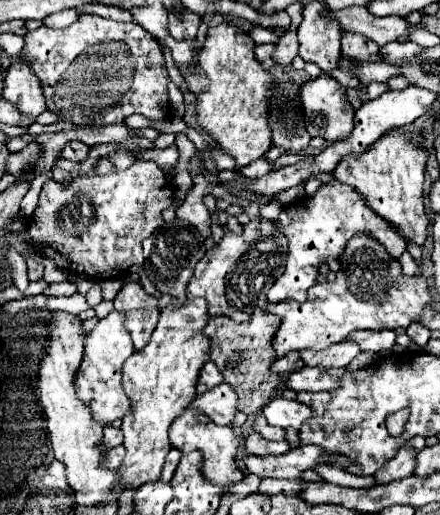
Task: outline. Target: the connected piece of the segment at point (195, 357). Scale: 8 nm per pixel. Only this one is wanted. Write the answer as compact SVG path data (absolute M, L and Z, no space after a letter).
M172 299L172 303L160 313L160 321L150 343L126 359L122 367L122 387L126 397L132 401L132 409L122 419L122 445L126 455L122 465L114 471L116 491L136 489L160 479L164 457L170 451L168 429L194 399L198 373L208 361L206 337L202 335L206 323L206 303L202 303L202 299L186 301L182 307L176 299Z

